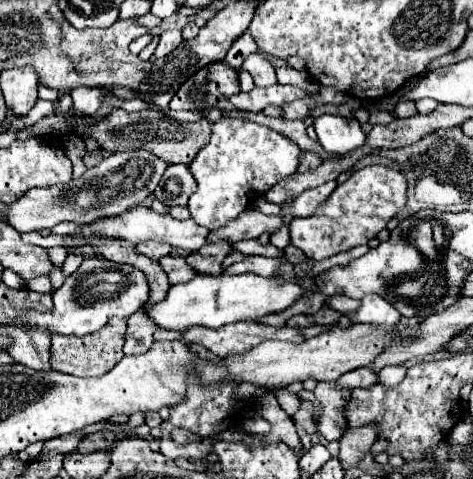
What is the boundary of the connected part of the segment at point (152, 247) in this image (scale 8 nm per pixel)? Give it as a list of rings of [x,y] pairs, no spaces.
[[[144,241],[140,245],[136,245],[138,253],[150,257],[150,259],[160,259],[162,255],[170,255],[174,249],[172,245],[166,245],[166,243],[158,243],[158,241]]]

